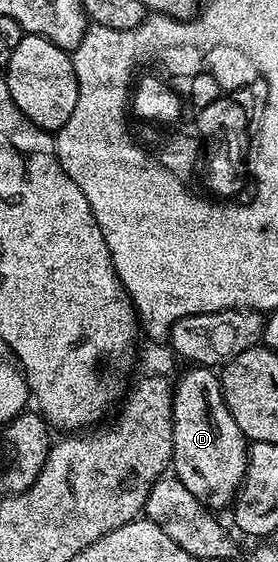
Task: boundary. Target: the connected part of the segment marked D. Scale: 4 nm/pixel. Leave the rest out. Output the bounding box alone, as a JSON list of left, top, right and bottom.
[172,367,248,511]

